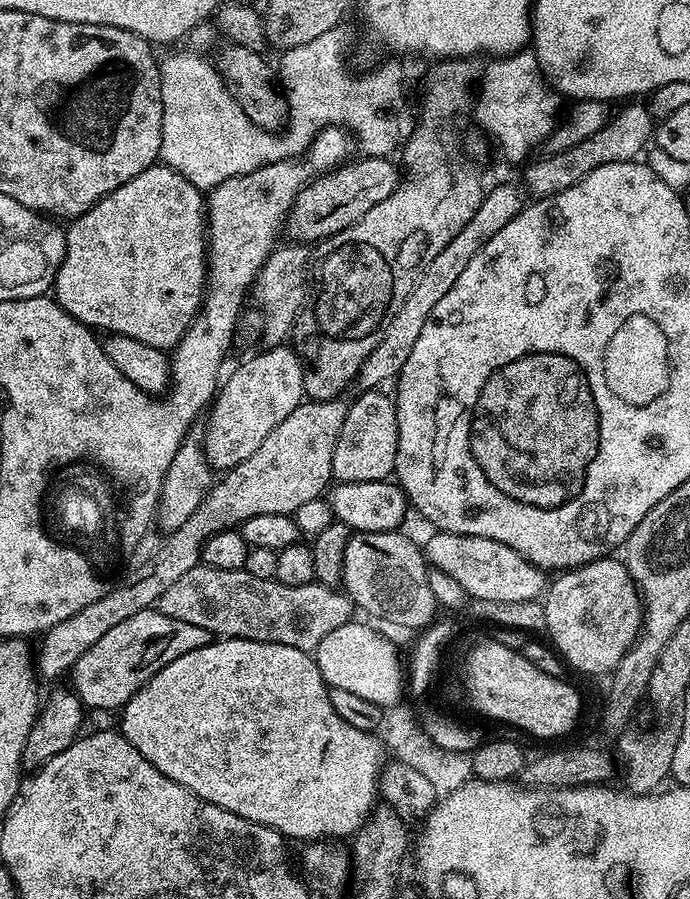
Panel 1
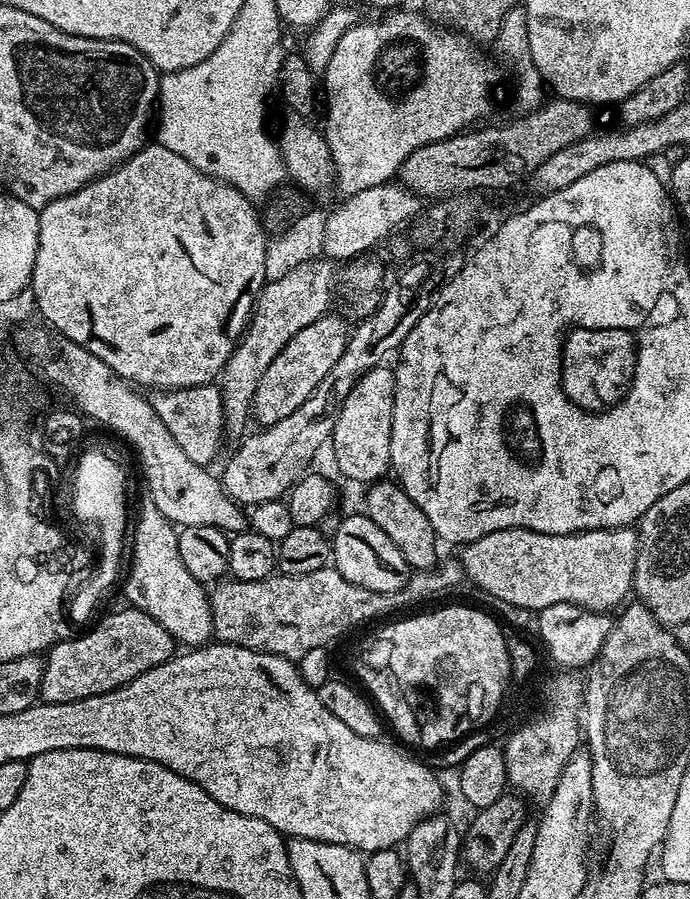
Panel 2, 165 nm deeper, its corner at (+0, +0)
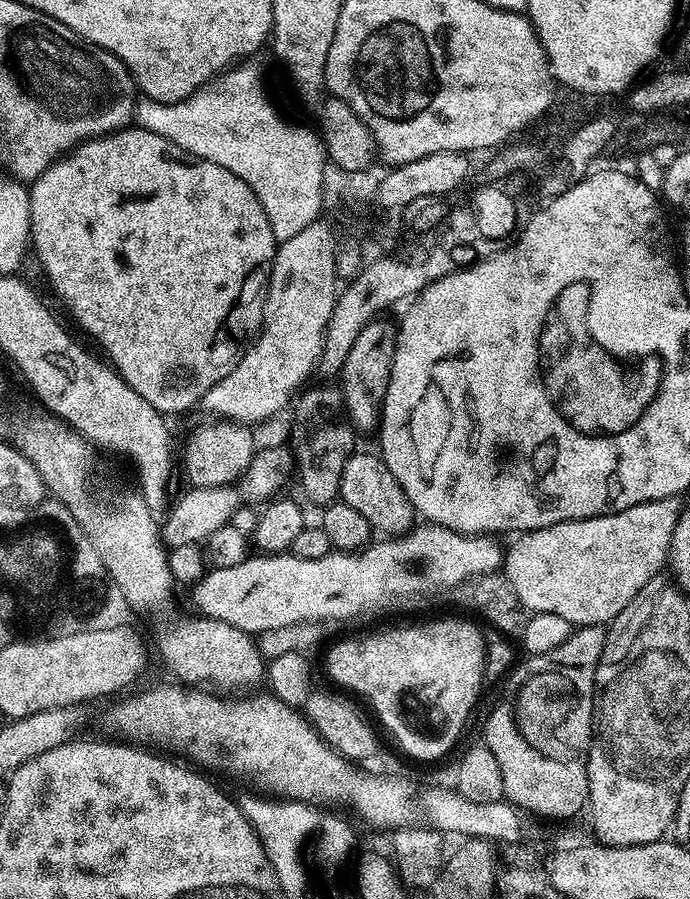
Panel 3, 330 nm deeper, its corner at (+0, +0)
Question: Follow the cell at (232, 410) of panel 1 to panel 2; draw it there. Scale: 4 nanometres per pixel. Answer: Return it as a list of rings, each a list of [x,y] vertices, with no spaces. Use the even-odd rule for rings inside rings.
[[[325,314],[310,326],[306,326],[306,330],[298,330],[298,334],[294,334],[294,338],[286,342],[278,358],[274,358],[270,366],[266,366],[266,374],[262,374],[262,382],[258,386],[256,397],[252,400],[255,419],[257,416],[261,420],[261,425],[282,422],[286,414],[294,414],[294,410],[298,410],[298,406],[302,406],[302,402],[306,402],[306,398],[314,394],[314,386],[318,386],[318,382],[326,378],[334,362],[342,358],[342,350],[350,335],[350,324],[343,315],[332,315]]]

